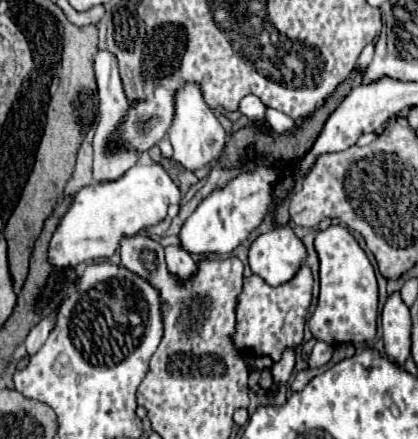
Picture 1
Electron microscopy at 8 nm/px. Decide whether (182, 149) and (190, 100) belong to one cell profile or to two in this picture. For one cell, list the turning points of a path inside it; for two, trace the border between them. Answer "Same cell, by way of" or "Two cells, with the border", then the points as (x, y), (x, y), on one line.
Same cell, by way of (186, 142)

